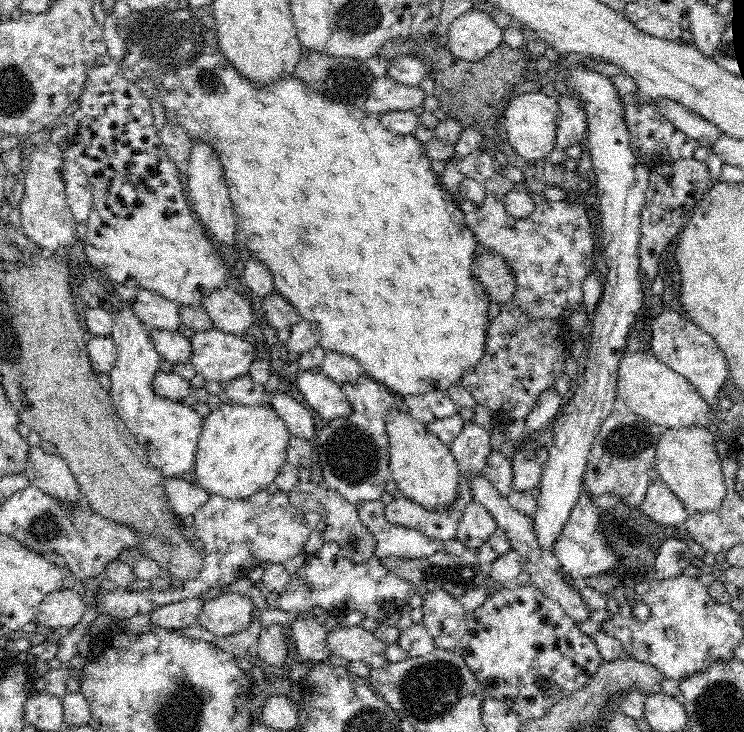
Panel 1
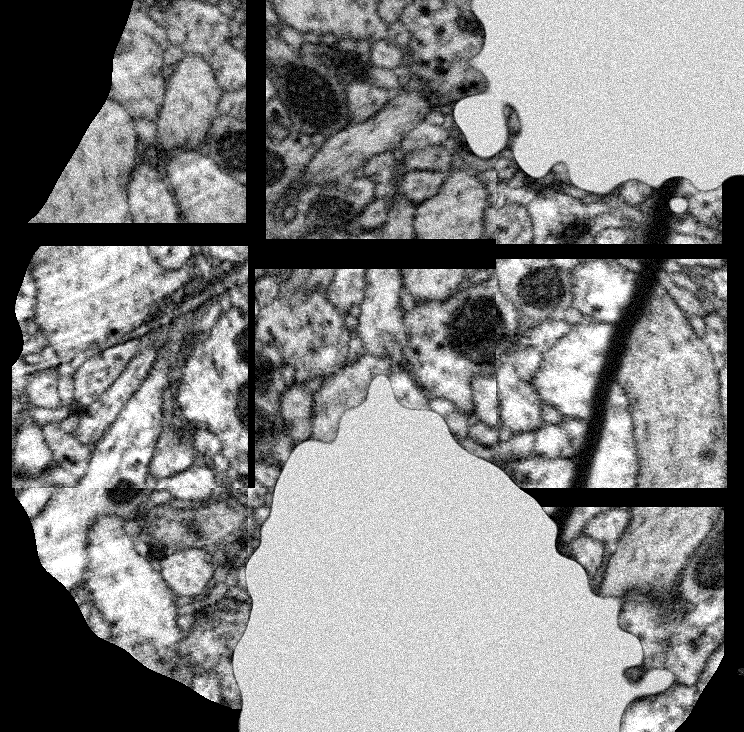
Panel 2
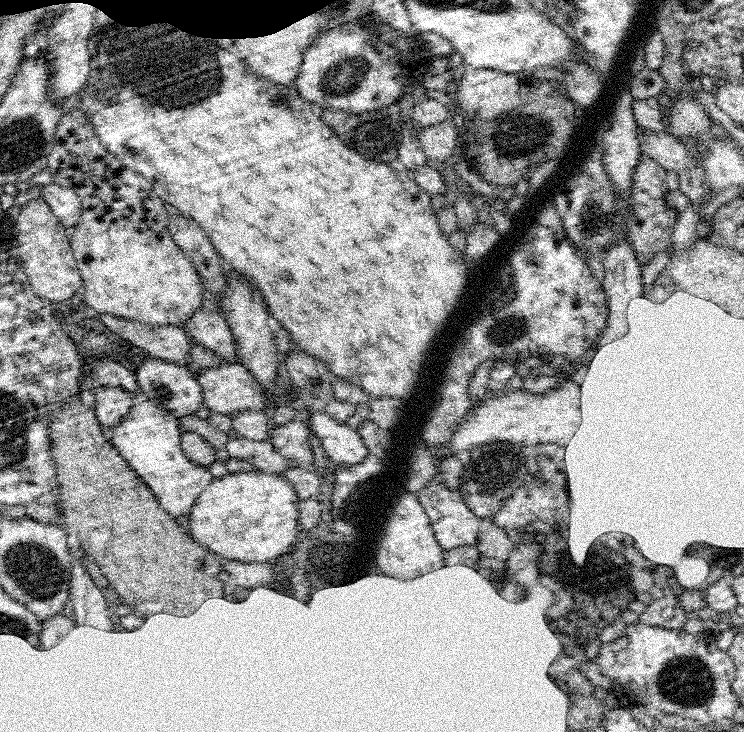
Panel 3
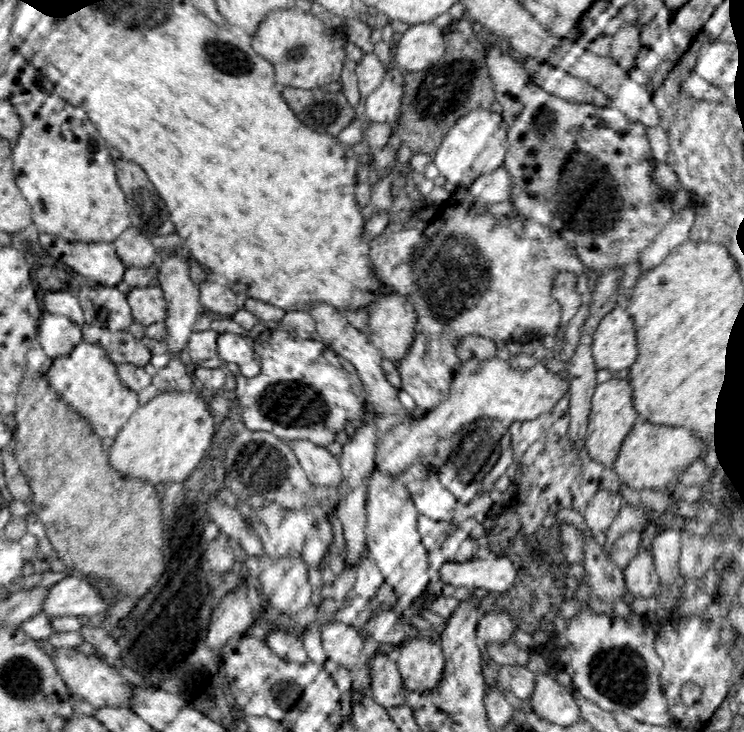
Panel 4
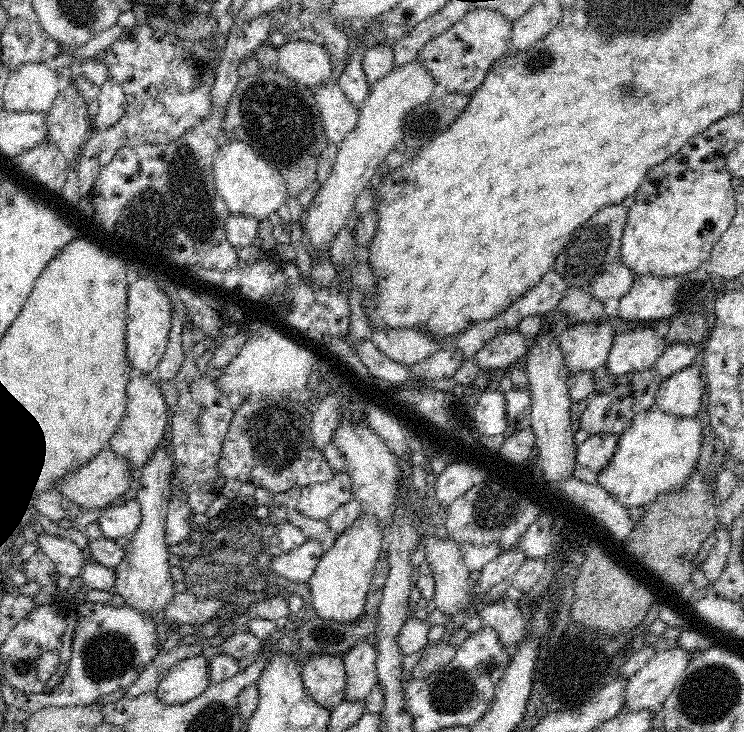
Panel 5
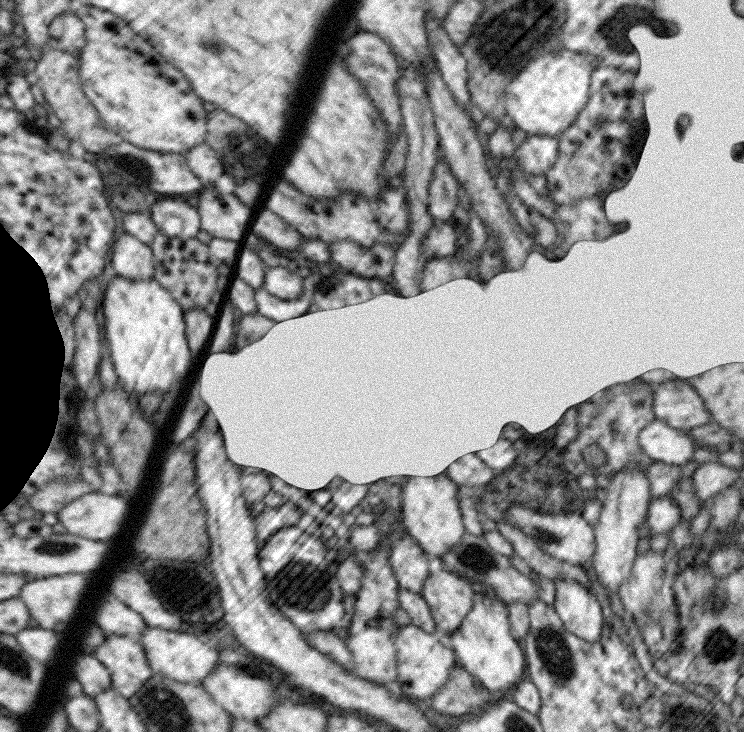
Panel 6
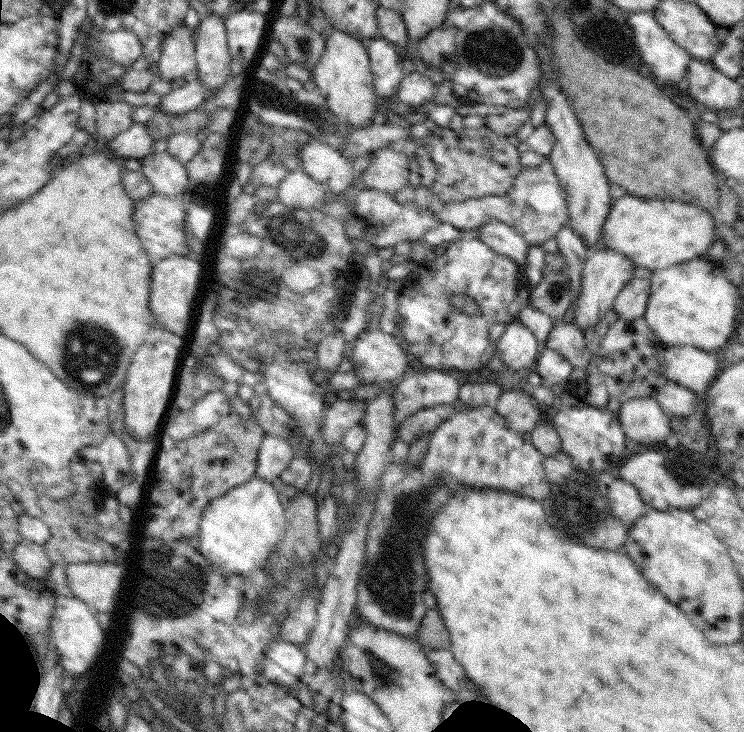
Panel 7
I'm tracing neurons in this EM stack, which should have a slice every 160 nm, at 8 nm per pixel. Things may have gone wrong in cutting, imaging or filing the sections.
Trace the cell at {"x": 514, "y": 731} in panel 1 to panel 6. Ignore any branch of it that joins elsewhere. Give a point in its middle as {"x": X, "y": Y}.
{"x": 409, "y": 562}

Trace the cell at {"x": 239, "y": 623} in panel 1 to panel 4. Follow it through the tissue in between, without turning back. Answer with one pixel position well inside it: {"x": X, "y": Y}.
{"x": 69, "y": 597}

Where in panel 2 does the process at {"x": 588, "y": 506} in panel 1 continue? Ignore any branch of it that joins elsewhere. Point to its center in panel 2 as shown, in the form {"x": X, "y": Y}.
{"x": 365, "y": 98}

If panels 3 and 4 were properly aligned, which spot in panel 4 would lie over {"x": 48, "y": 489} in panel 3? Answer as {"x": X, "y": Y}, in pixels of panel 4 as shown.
{"x": 0, "y": 414}

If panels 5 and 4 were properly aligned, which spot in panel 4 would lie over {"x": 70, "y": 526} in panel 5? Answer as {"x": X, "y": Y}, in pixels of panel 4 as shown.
{"x": 647, "y": 509}

